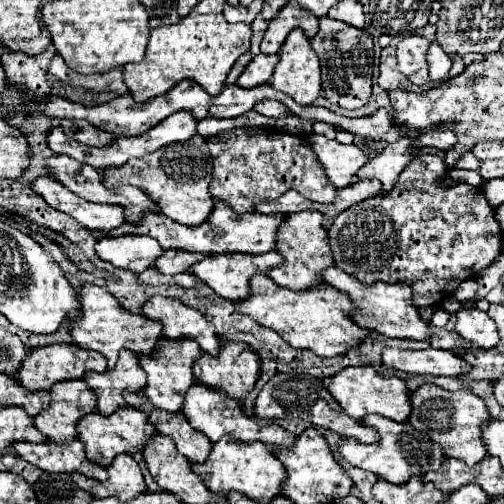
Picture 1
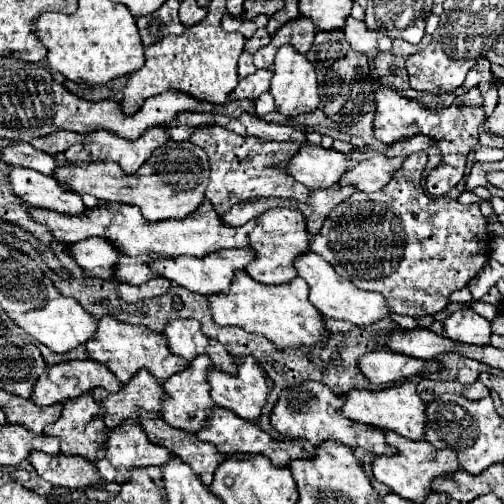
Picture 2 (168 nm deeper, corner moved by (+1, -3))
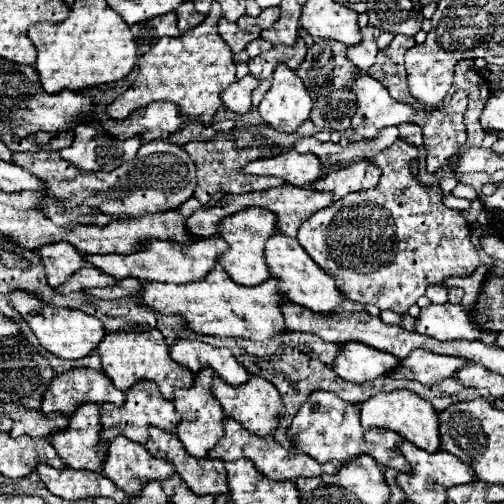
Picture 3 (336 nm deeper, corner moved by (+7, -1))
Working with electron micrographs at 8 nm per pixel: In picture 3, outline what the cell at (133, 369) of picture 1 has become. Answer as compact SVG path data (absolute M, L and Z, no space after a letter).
M136 382L132 386L132 390L126 392L126 402L124 406L114 406L114 404L100 404L100 416L102 416L102 440L112 442L116 436L126 436L132 442L138 444L146 444L148 442L148 426L158 426L166 432L174 432L176 430L176 422L178 422L178 414L176 414L176 406L170 400L164 400L158 386L152 382Z

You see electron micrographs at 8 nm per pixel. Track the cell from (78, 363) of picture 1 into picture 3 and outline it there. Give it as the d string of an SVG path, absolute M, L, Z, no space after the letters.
M72 368L52 380L42 398L42 412L60 412L70 416L84 402L112 402L114 406L120 406L124 404L124 392L116 390L104 372L96 372L92 368Z

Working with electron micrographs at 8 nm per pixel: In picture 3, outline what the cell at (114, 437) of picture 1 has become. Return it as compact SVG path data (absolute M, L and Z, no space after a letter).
M120 436L110 444L104 476L112 478L128 496L136 496L148 482L172 478L174 466L172 462L154 458L144 446L138 446L138 442Z

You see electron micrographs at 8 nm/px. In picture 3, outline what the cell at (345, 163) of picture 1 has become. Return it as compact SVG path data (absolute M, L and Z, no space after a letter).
M286 150L270 160L254 160L244 168L244 174L256 176L276 176L284 178L292 186L310 186L322 176L320 160L314 154L298 154L296 150Z

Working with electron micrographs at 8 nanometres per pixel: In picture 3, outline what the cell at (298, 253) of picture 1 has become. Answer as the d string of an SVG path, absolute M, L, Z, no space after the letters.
M248 208L236 214L230 214L218 224L218 234L228 242L228 250L220 254L220 264L228 272L228 276L240 286L256 286L270 278L266 260L264 260L264 244L266 240L276 234L276 216L268 210Z

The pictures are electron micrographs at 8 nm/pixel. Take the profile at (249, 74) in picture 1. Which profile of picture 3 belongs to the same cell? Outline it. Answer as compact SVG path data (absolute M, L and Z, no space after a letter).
M244 76L242 80L236 80L234 84L230 84L224 92L222 92L222 104L236 114L246 114L250 110L250 96L252 90L258 86L258 80L254 76Z

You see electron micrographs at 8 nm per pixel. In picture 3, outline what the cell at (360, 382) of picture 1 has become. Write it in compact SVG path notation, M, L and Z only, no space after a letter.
M394 390L394 392L382 392L370 400L366 400L360 406L360 418L364 428L390 428L392 432L400 434L404 440L412 442L414 446L426 450L426 452L438 452L442 450L442 438L438 430L438 412L434 406L426 400L420 400L418 394L410 390Z

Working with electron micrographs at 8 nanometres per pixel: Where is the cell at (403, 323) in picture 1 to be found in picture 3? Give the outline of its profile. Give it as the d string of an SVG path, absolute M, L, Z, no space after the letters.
M276 232L272 238L268 238L268 242L264 246L264 256L266 256L268 268L270 268L270 278L276 278L280 282L280 290L284 290L286 300L300 304L318 314L330 314L346 300L346 296L340 294L340 290L334 286L332 276L328 276L306 254L306 250L298 244L296 238L288 238L288 236Z

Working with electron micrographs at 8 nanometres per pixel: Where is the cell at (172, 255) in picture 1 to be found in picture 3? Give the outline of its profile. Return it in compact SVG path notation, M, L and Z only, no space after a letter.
M82 266L80 270L76 270L76 274L72 274L72 278L68 278L68 282L60 284L56 288L56 292L60 294L70 294L76 290L86 290L86 288L94 288L94 286L114 286L118 280L114 276L108 276L104 272L100 272L94 266Z

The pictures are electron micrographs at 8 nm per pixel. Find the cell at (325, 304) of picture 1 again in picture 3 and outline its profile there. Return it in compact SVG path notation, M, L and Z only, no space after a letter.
M216 264L216 270L202 278L200 282L188 284L164 284L164 282L144 282L144 290L138 294L140 304L156 310L160 314L178 314L186 320L188 328L196 334L206 336L234 336L248 340L266 340L284 330L284 316L280 312L280 302L284 300L276 290L276 280L266 280L254 288L240 286L224 274L224 268Z

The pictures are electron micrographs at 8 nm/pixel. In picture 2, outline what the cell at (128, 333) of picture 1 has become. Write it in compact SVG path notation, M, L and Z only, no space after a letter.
M102 316L98 320L98 330L94 332L94 338L86 342L86 350L88 350L88 358L106 364L122 384L128 382L140 368L146 368L154 378L164 382L172 374L188 366L188 362L182 360L182 356L174 356L170 352L168 340L164 338L164 334L152 332L146 326L132 326L132 324L114 320L112 316Z

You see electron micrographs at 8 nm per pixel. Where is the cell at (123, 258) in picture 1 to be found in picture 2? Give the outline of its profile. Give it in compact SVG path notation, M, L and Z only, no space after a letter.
M98 238L76 242L70 246L70 252L76 258L78 266L82 266L88 274L104 280L114 278L114 264L122 256L122 252L118 252L118 248L110 244L110 240Z

